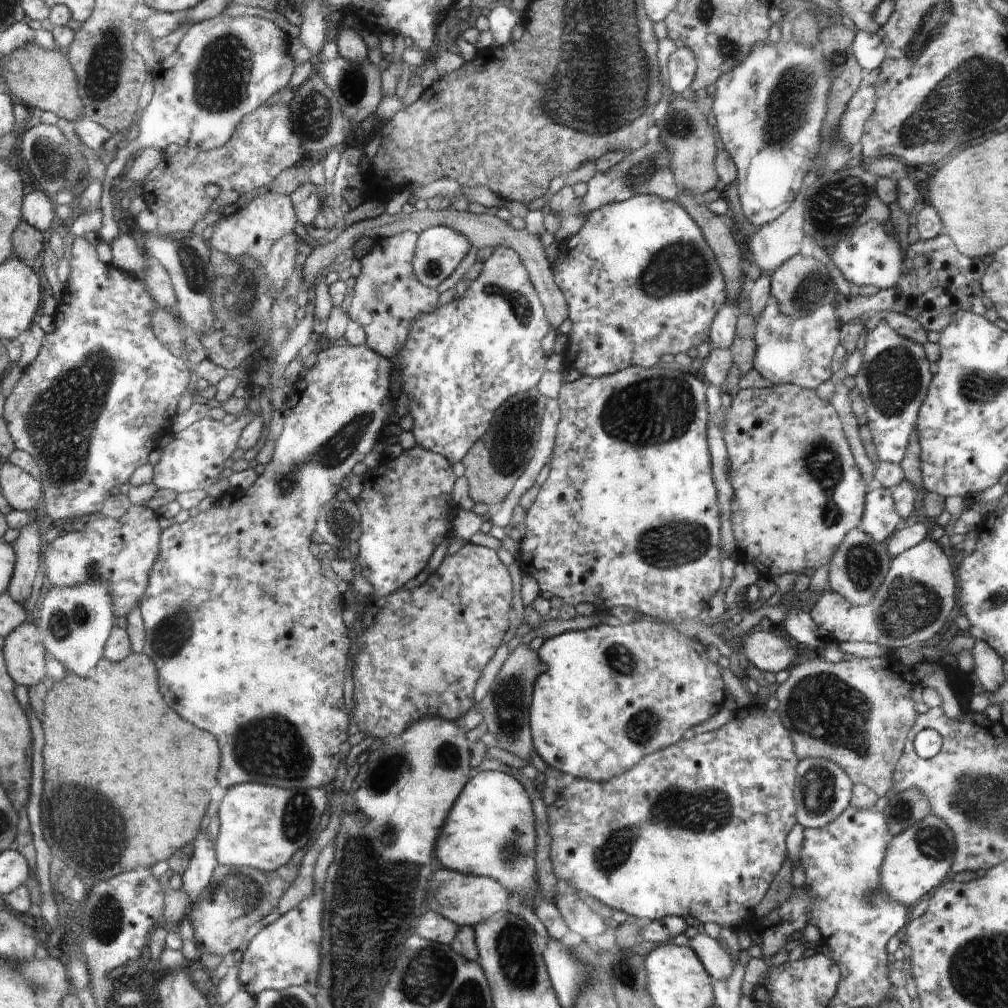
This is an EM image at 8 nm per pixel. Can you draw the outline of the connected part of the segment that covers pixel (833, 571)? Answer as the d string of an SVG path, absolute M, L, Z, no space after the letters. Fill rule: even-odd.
M856 529L848 532L834 552L828 565L828 584L832 591L840 593L852 604L868 605L882 586L890 566L890 556L884 543L877 542L868 533Z

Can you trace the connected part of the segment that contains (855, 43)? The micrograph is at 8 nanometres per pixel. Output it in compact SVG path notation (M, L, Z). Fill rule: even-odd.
M859 30L852 41L852 52L860 66L869 72L881 66L887 50L877 32Z

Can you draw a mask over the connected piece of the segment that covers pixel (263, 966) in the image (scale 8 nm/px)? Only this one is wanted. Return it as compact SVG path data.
M310 895L310 898L302 901L297 908L281 915L272 924L266 925L251 939L250 945L237 960L241 988L256 997L267 989L281 991L288 987L301 986L314 996L318 991L322 933L322 900L320 896Z

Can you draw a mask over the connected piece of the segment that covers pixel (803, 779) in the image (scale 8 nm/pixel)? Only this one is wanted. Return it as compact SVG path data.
M814 757L800 759L793 788L798 824L805 829L818 829L829 823L850 805L853 785L850 777L834 761Z

